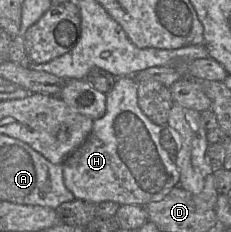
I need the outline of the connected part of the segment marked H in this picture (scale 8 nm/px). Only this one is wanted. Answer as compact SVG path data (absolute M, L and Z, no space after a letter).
M132 76L116 79L113 89L106 94L106 113L95 119L86 140L63 162L63 181L75 198L100 203L113 201L119 205L140 205L162 200L179 185L180 173L160 141L162 127L153 123L138 105L138 82Z

